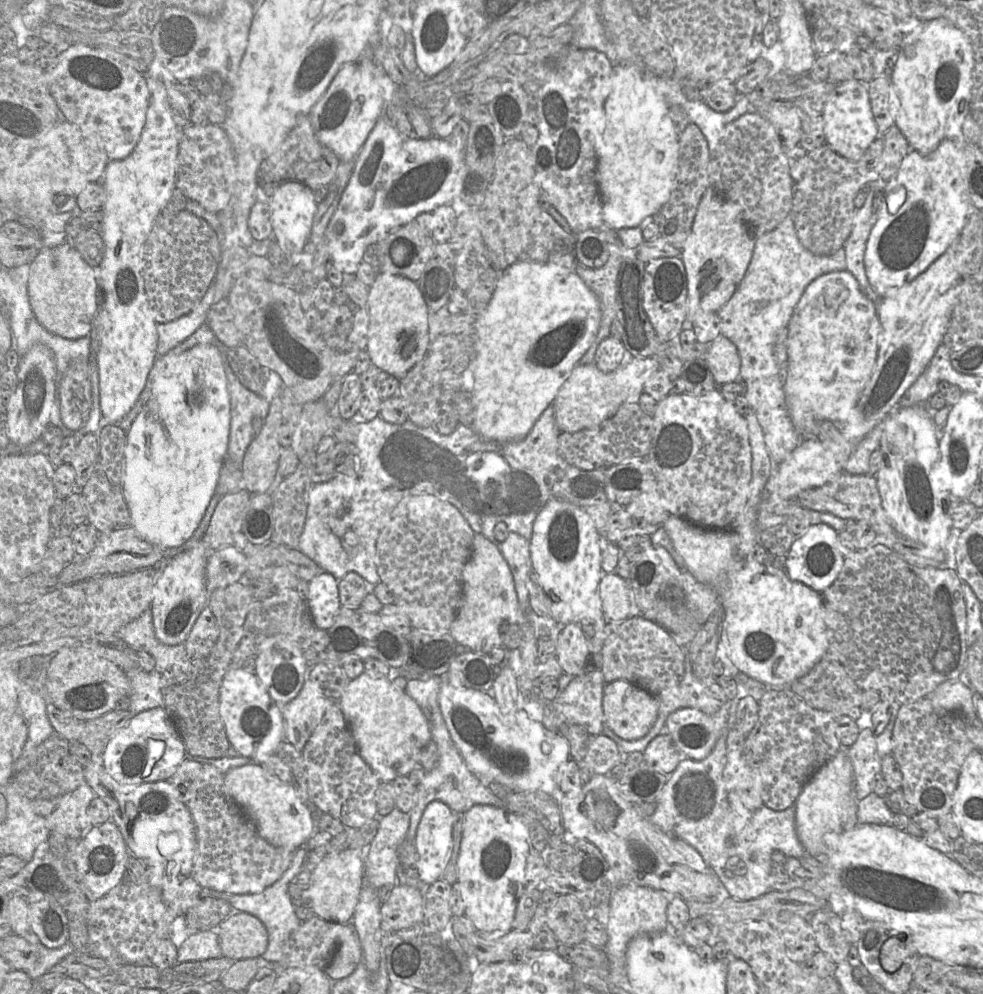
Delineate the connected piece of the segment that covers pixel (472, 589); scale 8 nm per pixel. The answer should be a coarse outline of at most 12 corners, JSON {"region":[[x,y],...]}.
{"region":[[474,535],[449,632],[470,651],[503,647],[520,624],[510,568]]}

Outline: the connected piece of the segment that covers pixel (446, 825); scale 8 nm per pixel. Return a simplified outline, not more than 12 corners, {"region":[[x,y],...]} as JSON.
{"region":[[425,808],[414,839],[419,880],[440,879],[451,852],[454,812]]}

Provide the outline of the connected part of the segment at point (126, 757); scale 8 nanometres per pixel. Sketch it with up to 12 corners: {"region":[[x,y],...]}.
{"region":[[163,706],[106,741],[122,784],[168,780],[186,756]]}

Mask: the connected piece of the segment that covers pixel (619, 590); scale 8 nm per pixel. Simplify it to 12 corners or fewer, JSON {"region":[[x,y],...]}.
{"region":[[602,575],[600,597],[608,622],[637,616],[630,584]]}

